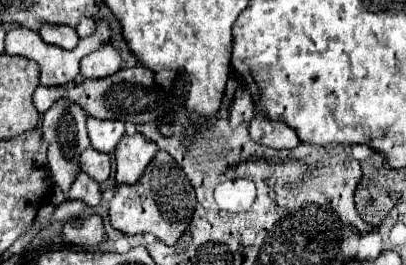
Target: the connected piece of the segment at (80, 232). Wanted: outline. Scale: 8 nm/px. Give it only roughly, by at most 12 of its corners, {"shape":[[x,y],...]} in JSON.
{"shape":[[100,215],[80,217],[62,229],[70,245],[88,247],[104,239]]}

